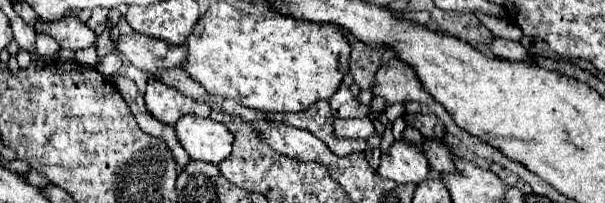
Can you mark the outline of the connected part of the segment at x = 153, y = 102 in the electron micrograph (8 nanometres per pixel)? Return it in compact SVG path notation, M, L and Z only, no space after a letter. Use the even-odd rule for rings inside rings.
M150 77L146 93L146 109L148 113L152 113L152 117L156 117L158 121L164 121L166 125L174 125L178 121L178 117L184 115L200 115L200 117L208 117L212 107L208 107L206 103L198 103L192 101L190 97L184 97L180 91L162 85L158 79Z

